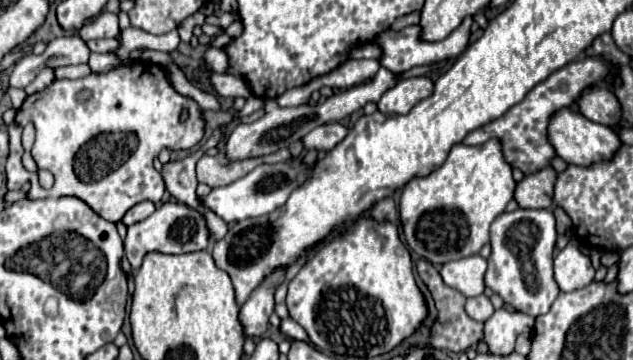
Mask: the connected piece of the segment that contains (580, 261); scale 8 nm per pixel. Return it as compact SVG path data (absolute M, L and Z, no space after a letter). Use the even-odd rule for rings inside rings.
M569 241L567 247L555 257L555 281L565 293L587 287L587 283L591 283L595 277L591 259L583 255L577 247L577 241Z

